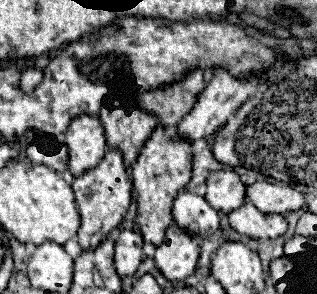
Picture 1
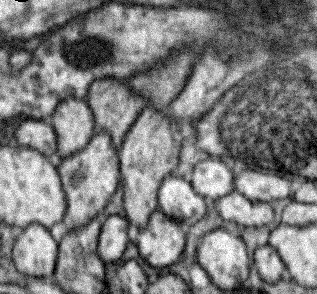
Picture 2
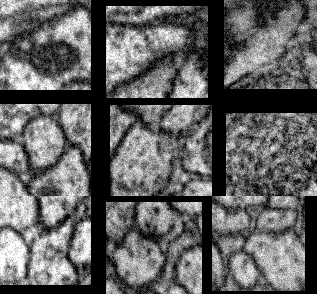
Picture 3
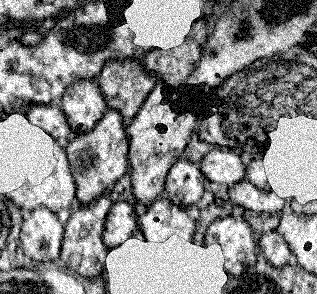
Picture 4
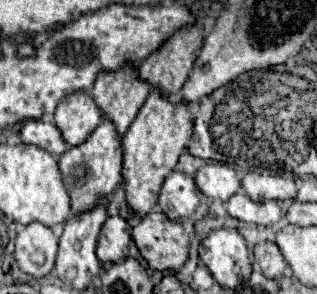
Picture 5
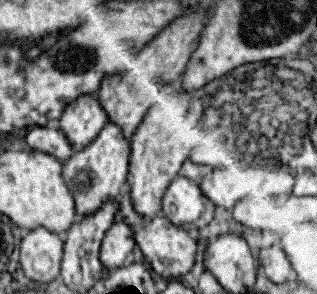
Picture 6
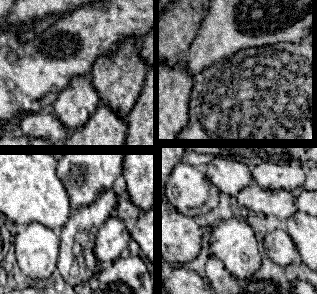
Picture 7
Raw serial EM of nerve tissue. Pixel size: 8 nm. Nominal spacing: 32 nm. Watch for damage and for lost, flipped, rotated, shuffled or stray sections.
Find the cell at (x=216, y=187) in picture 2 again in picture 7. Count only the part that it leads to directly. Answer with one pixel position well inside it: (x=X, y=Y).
(x=228, y=176)

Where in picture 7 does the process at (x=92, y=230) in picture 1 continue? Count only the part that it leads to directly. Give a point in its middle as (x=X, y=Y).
(x=89, y=167)

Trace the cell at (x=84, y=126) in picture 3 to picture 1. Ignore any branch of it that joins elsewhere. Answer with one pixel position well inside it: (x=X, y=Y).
(x=128, y=128)

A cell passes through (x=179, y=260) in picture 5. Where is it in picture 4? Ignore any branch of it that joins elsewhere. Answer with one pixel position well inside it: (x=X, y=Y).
(x=169, y=230)

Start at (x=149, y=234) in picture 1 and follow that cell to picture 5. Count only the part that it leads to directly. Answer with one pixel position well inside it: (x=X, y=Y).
(x=152, y=147)

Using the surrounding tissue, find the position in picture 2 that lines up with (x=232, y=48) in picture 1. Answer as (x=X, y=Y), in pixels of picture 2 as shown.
(x=220, y=35)

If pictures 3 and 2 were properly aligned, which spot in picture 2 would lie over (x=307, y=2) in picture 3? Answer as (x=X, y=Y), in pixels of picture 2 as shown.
(x=312, y=2)

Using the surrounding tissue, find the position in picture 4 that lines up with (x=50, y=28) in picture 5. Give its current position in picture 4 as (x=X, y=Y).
(x=59, y=13)

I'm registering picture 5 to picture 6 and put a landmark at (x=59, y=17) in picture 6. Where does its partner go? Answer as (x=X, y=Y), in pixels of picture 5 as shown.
(x=55, y=11)

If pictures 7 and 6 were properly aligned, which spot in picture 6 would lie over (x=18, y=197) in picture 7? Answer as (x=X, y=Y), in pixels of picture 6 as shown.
(x=24, y=200)

